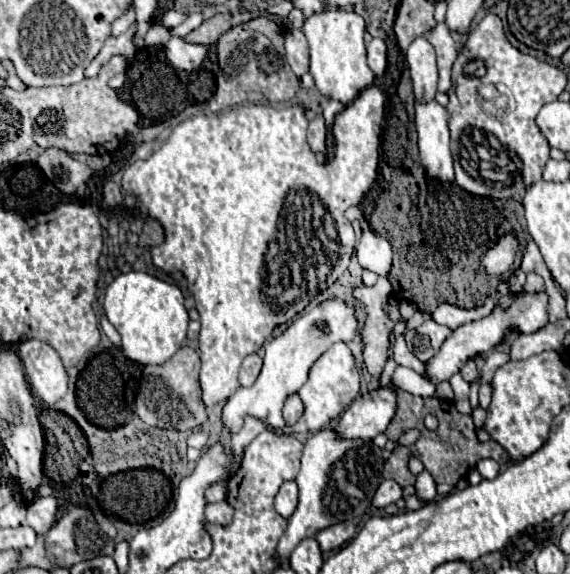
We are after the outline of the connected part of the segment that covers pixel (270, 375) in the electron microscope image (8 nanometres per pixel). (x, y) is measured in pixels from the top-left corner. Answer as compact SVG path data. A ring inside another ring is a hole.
M341 297L327 299L309 313L297 317L279 337L271 339L265 345L263 369L257 381L251 387L243 387L233 397L229 397L227 405L223 407L223 425L229 431L237 431L243 423L243 417L251 415L269 427L285 427L285 419L281 415L285 399L301 389L301 385L309 377L311 365L317 361L321 353L325 353L337 341L349 343L355 335L357 335L355 307L347 305Z

